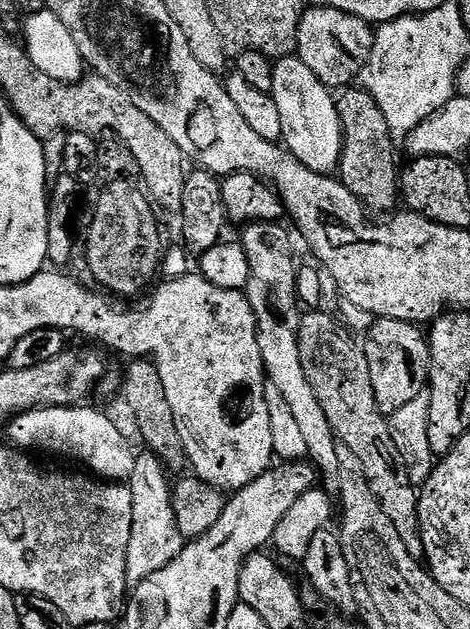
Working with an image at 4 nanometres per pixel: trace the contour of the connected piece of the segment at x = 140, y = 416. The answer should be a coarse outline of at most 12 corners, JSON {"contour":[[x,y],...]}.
{"contour":[[133,359],[122,392],[144,446],[165,469],[188,466],[162,376]]}

